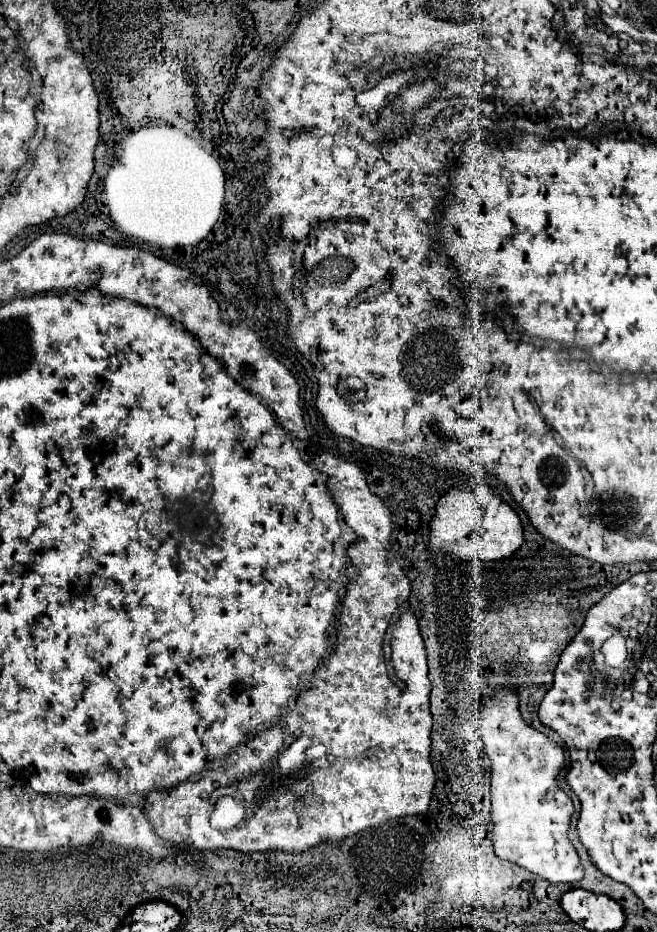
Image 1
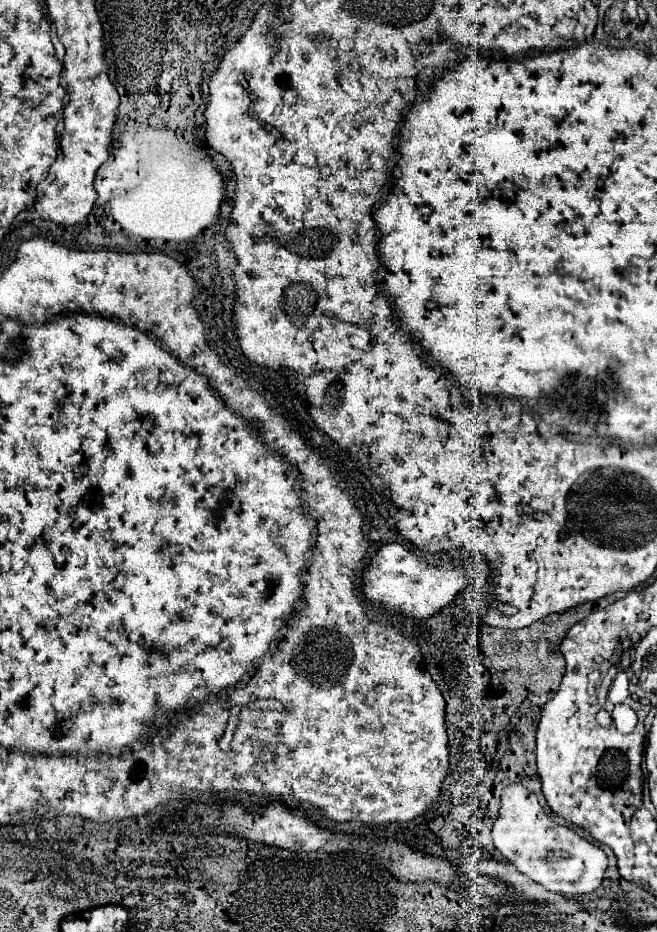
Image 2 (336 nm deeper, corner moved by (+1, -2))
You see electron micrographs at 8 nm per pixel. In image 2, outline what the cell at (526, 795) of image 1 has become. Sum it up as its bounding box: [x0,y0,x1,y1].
[493,783,607,895]

